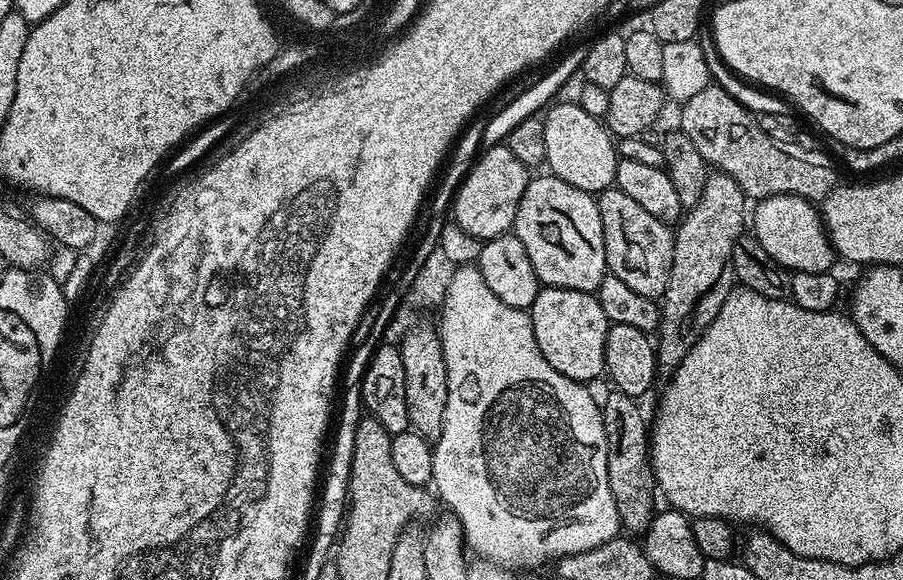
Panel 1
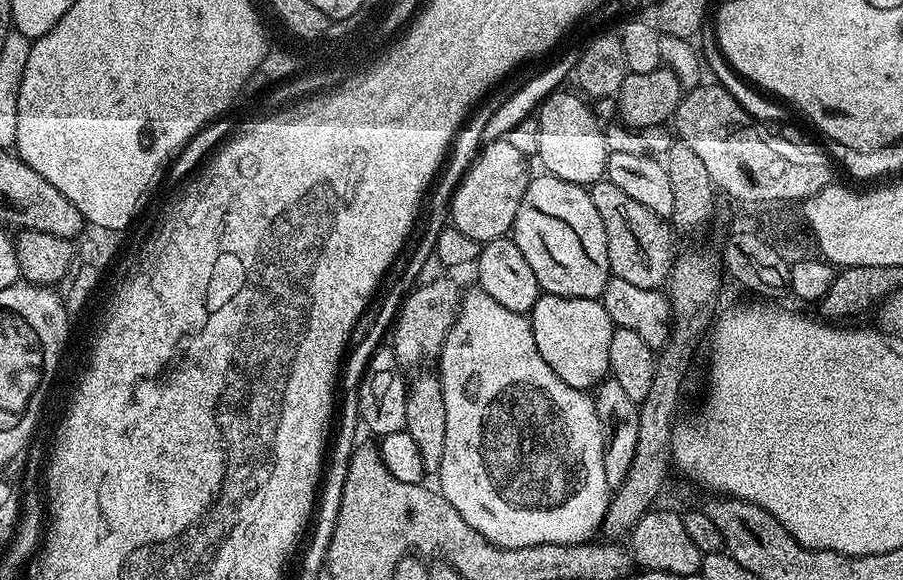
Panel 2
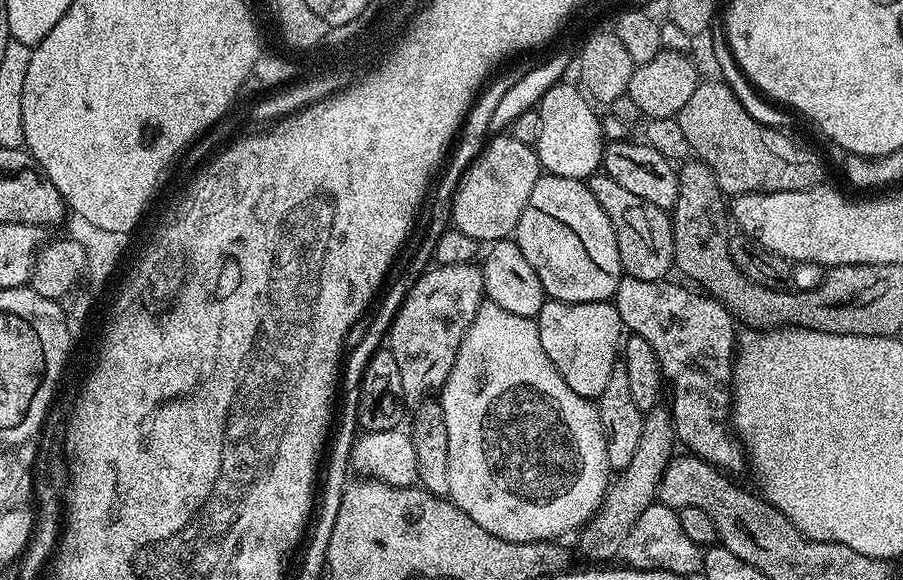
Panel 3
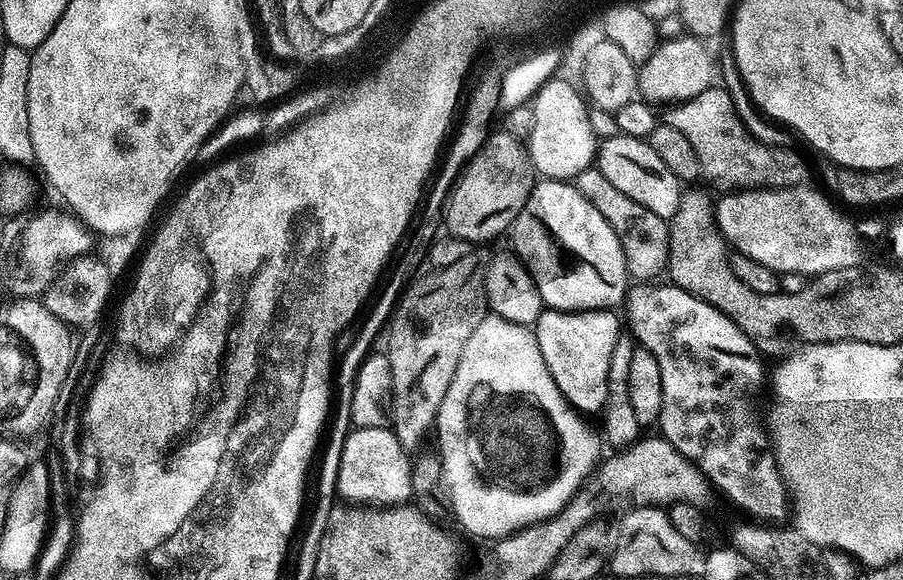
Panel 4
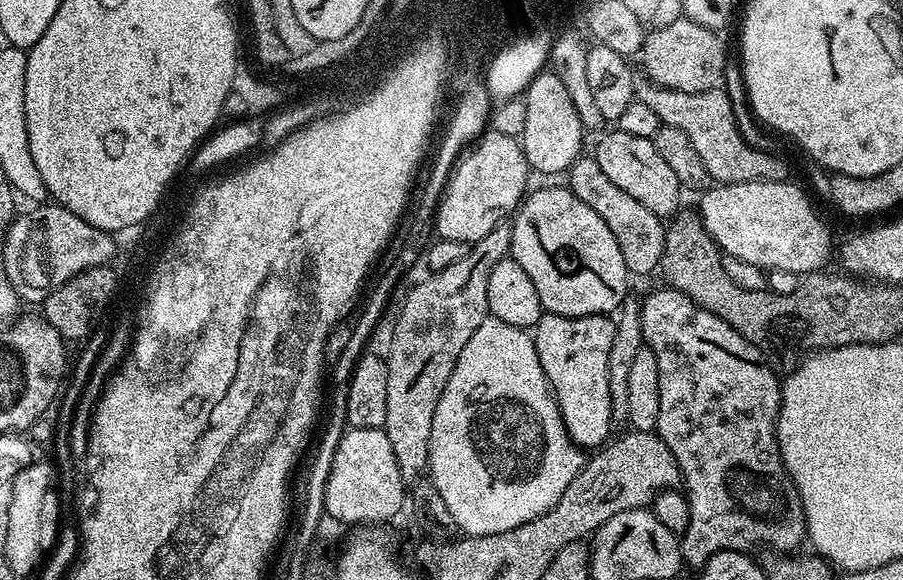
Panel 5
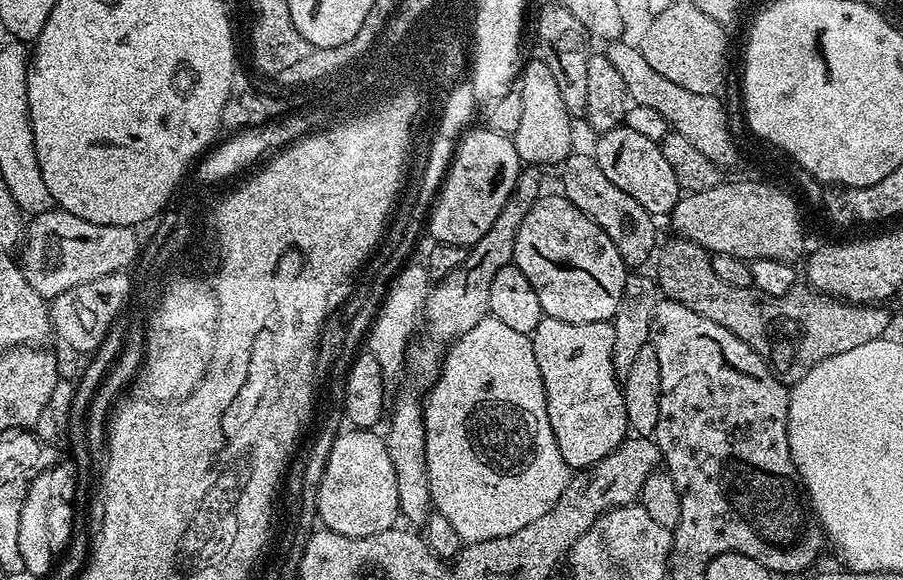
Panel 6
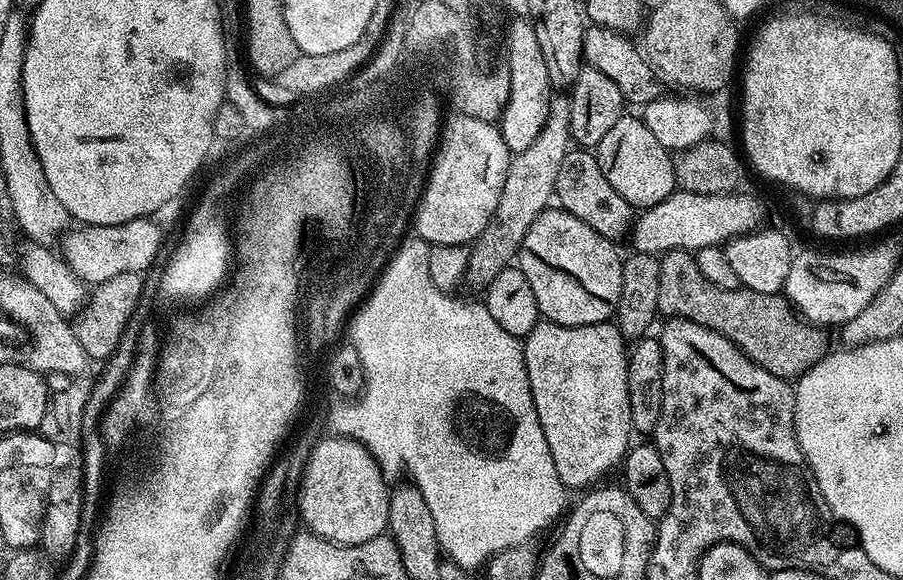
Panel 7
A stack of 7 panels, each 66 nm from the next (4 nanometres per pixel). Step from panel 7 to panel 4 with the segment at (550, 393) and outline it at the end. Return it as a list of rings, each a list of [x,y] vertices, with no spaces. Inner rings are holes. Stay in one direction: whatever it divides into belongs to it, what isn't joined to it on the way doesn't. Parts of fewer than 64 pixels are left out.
[[[549,308],[540,313],[534,325],[542,362],[554,378],[558,390],[581,414],[599,413],[606,402],[610,356],[622,335],[622,320],[606,308],[586,308],[583,312],[559,312]]]

